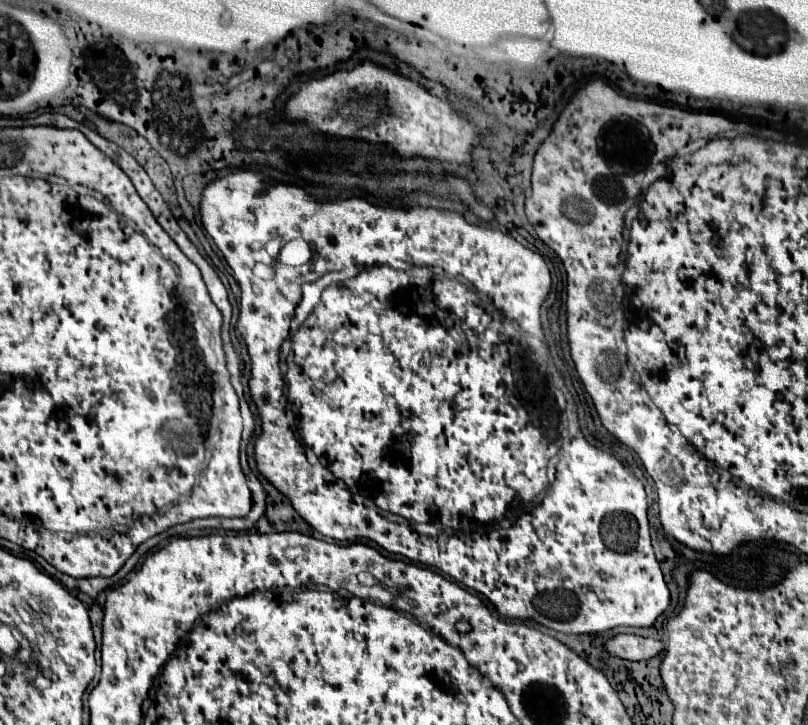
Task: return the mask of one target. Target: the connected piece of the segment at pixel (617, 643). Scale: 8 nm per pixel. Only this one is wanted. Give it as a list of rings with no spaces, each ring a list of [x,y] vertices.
[[[615,635],[615,637],[607,639],[607,643],[603,647],[609,655],[619,657],[619,659],[627,659],[627,661],[651,659],[663,649],[661,641],[637,637],[637,635]]]

